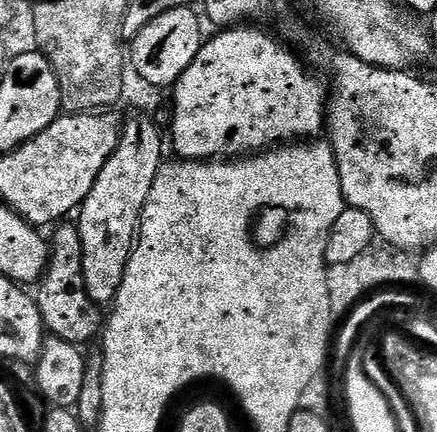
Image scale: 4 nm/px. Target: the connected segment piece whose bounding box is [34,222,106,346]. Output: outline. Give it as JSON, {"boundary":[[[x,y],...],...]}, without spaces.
{"boundary":[[[64,222],[53,236],[50,236],[48,268],[38,281],[34,299],[48,336],[62,338],[77,346],[85,346],[101,335],[106,324],[106,316],[101,305],[95,304],[86,294],[86,282],[82,274],[82,238],[75,223]]]}

